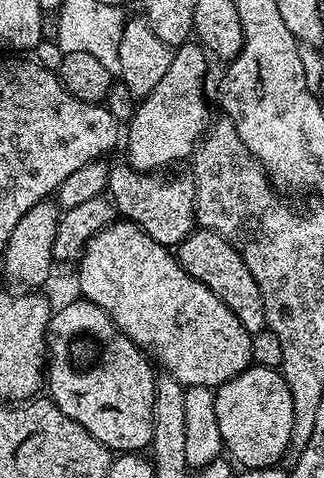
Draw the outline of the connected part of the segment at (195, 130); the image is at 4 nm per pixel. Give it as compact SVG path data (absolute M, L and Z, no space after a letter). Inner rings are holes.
M200 44L176 46L173 49L171 67L167 67L163 79L159 79L155 91L137 101L137 110L127 122L129 134L126 137L124 134L123 149L125 145L129 152L128 164L140 173L152 173L176 166L173 164L184 157L186 160L197 148L198 141L206 136L207 122L210 120L209 109L205 106L205 72L209 69L208 60L210 58Z

